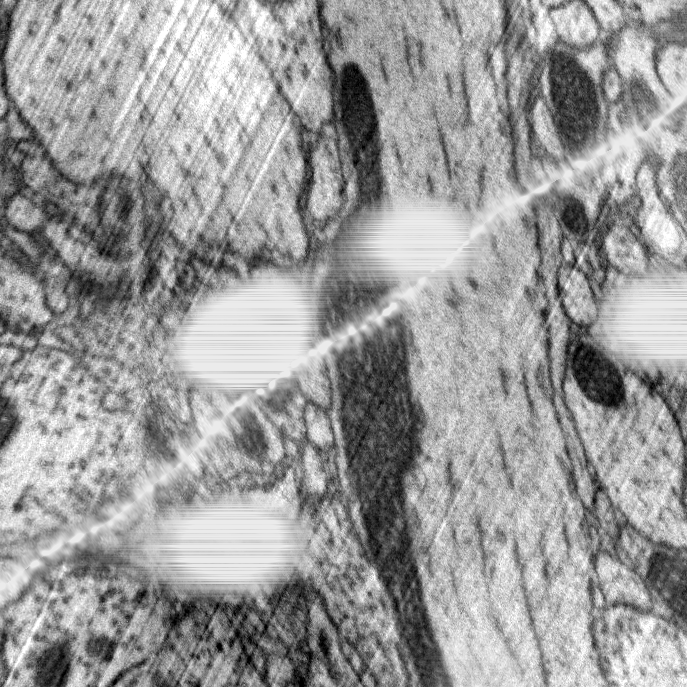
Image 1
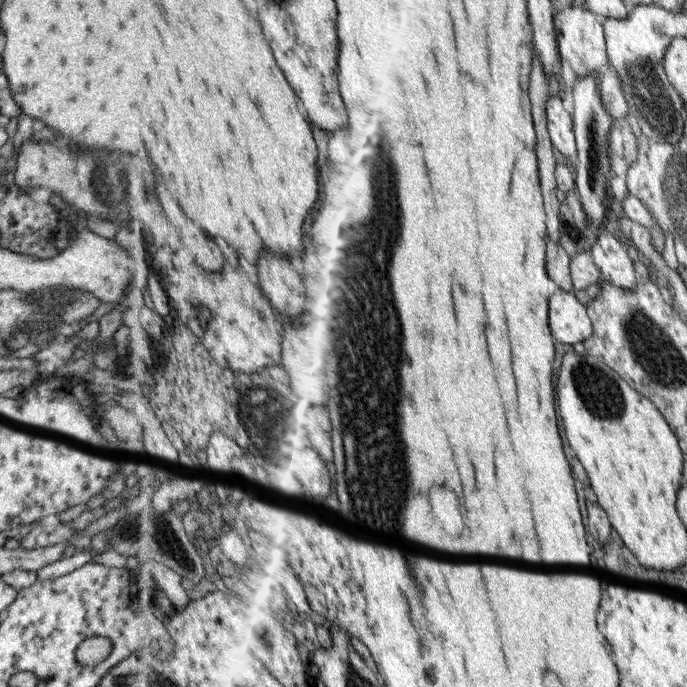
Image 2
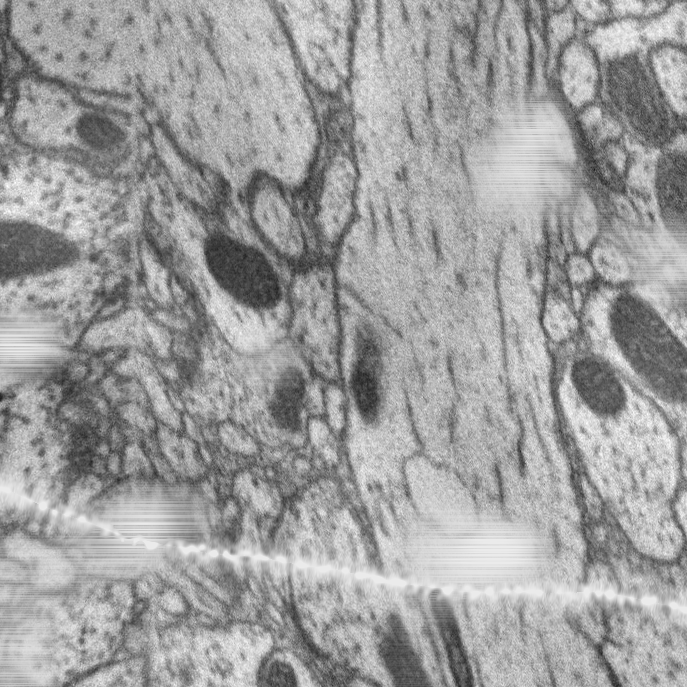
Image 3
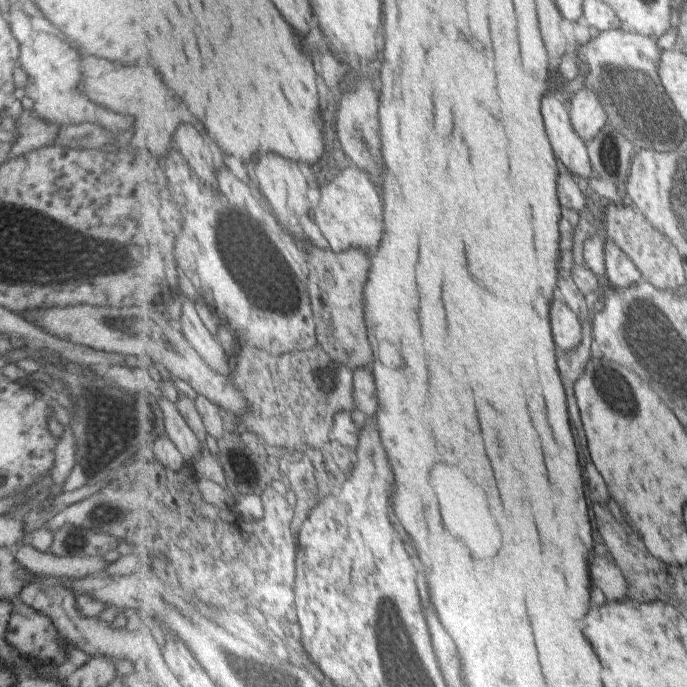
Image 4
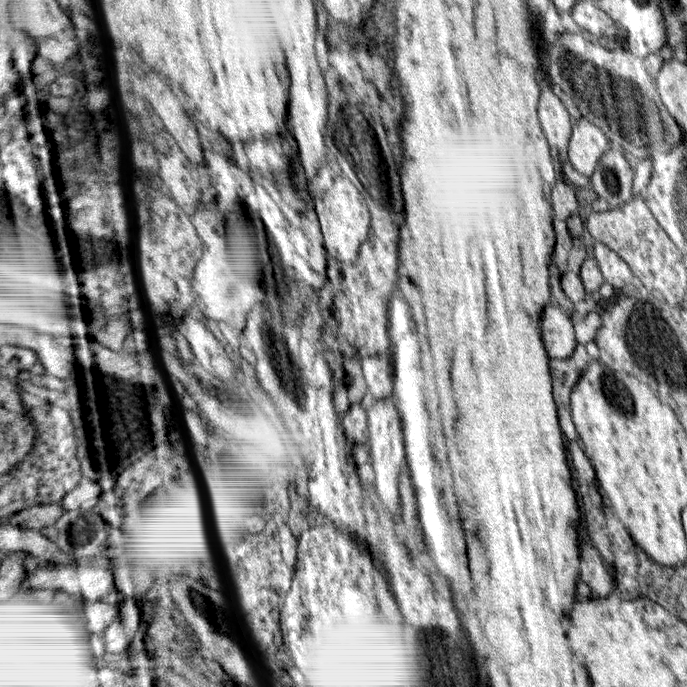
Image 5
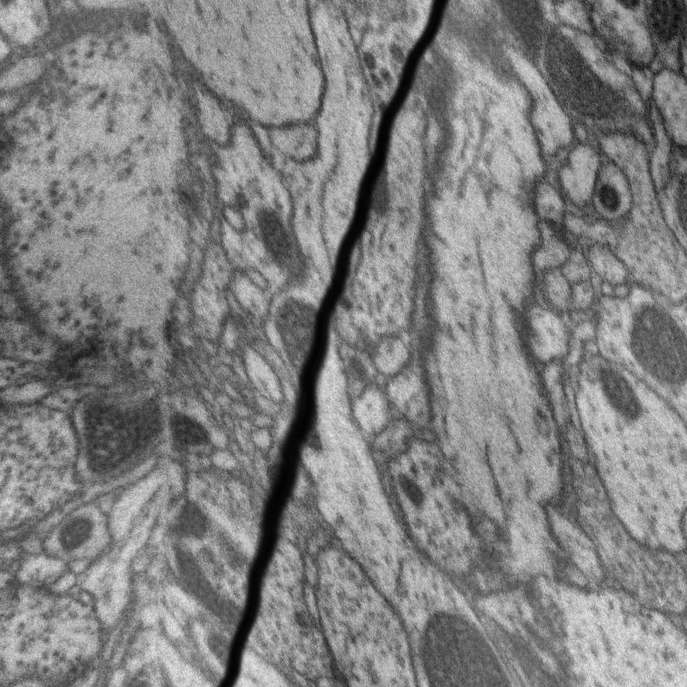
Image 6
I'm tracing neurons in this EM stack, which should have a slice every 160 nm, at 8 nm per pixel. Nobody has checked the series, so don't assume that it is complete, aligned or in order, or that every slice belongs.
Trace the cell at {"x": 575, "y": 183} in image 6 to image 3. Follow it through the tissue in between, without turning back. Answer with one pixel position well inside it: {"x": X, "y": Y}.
{"x": 580, "y": 75}

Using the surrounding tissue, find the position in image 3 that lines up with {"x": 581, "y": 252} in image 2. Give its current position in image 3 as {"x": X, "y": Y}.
{"x": 573, "y": 246}

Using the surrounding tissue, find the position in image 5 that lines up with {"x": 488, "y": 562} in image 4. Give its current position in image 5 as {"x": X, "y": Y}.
{"x": 477, "y": 565}

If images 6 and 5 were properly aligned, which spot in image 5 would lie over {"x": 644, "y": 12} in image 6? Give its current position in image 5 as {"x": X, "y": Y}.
{"x": 653, "y": 18}

